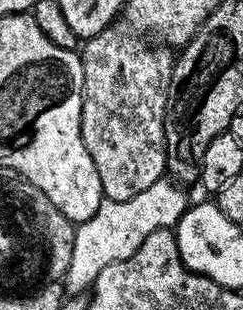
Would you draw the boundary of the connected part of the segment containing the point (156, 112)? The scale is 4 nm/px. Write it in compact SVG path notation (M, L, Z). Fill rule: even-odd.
M105 27L80 47L84 69L82 140L96 173L100 173L103 196L123 203L167 174L166 107L176 59L165 46L150 48L142 40L145 38L125 35L116 28Z

